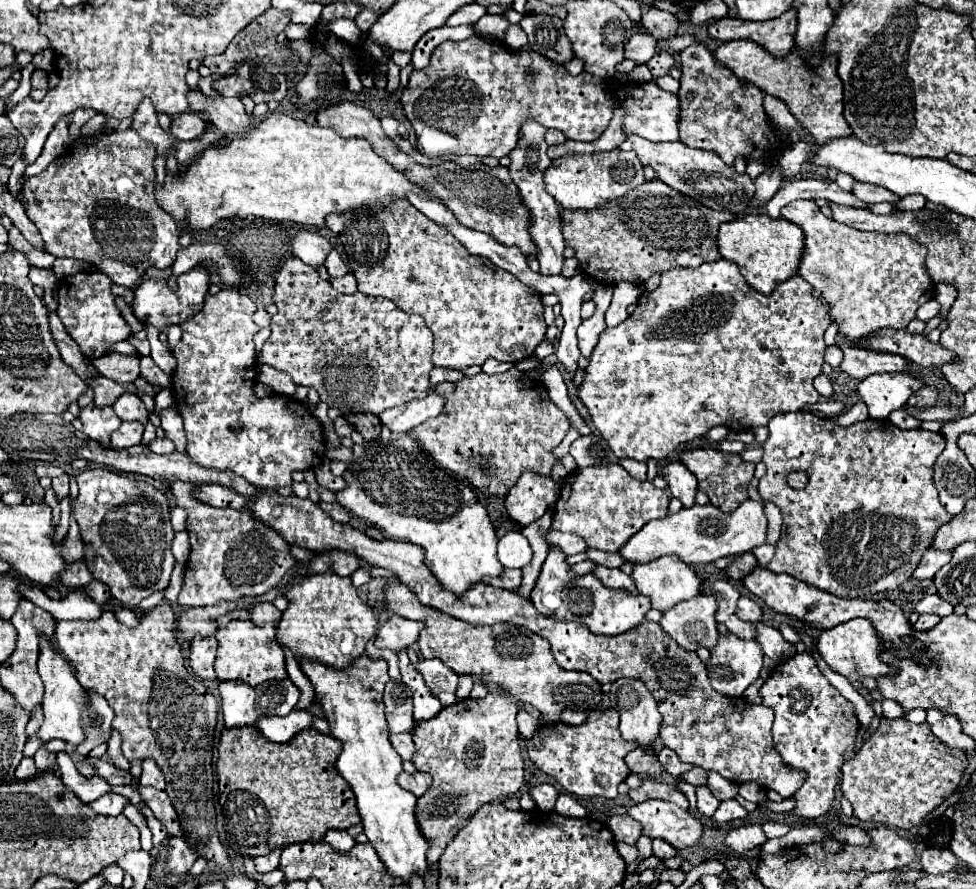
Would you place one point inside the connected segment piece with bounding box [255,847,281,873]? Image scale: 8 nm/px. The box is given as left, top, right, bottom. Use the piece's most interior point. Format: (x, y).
(266, 863)

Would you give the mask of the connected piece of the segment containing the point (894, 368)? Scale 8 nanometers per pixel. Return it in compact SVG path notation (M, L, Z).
M843 343L843 361L841 369L855 379L865 379L873 373L903 373L909 371L907 359L893 353L879 353L863 347L855 347L851 343Z

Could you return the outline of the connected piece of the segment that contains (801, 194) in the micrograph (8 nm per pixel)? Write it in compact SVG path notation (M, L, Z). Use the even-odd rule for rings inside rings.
M799 179L799 181L787 181L775 197L767 203L767 211L773 219L781 217L781 207L795 199L827 199L839 205L851 205L859 209L867 209L869 205L855 199L853 193L843 191L835 181L819 181L819 179Z

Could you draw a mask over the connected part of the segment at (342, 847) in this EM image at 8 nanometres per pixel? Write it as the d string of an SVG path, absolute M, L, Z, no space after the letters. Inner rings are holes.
M327 831L323 843L329 843L331 847L335 847L335 849L345 853L355 845L355 839L347 831Z

